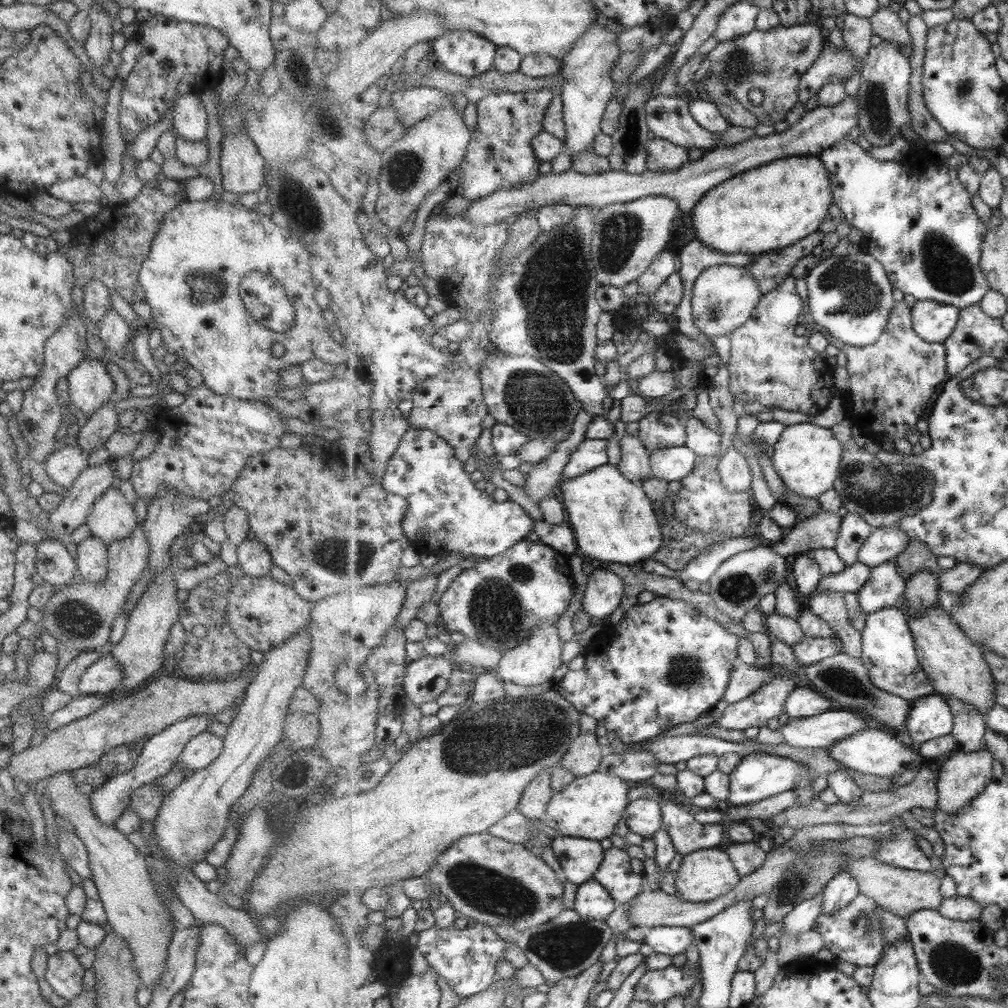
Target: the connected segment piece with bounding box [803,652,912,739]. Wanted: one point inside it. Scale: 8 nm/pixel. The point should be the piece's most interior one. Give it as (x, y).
(843, 679)

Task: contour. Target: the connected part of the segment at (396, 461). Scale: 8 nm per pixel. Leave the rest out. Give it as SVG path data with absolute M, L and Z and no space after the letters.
M412 426L405 433L399 449L393 454L392 460L389 460L381 482L387 492L403 496L410 502L402 526L412 545L417 545L421 550L433 552L438 549L447 551L447 554L459 553L469 558L482 556L490 559L509 551L534 532L535 521L517 502L497 502L487 494L487 490L475 488L475 482L465 472L465 464L458 460L454 446L431 429Z

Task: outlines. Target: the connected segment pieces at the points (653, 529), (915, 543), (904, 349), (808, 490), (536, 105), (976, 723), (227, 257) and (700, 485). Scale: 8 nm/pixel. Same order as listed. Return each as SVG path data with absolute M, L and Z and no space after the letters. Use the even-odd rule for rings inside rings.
M605 464L582 476L563 480L558 494L567 510L567 523L577 538L579 552L596 564L601 560L619 564L644 562L664 544L659 518L642 482L629 481L618 467Z
M912 540L907 550L899 555L897 565L903 573L903 576L909 580L915 573L919 571L929 571L939 575L942 568L940 567L939 557L929 549L929 545L925 541Z
M797 278L796 285L797 292L805 300L806 326L823 333L830 344L847 357L848 389L839 390L846 418L850 418L853 426L863 431L866 438L879 441L907 438L919 420L927 420L941 389L952 378L948 371L946 344L923 340L914 329L913 306L907 306L902 300L896 302L891 311L890 323L875 344L866 347L849 345L813 320L806 279Z
M818 421L787 425L781 438L772 447L772 462L775 471L788 487L805 498L818 499L834 489L838 480L846 446L831 428L824 428Z
M543 88L543 90L537 90L537 92L514 93L507 91L491 93L491 95L483 97L478 102L478 128L473 131L473 138L469 143L466 159L447 180L450 185L450 191L447 195L448 200L447 198L443 200L445 201L444 207L451 206L450 200L453 200L456 195L475 202L476 200L487 198L493 192L514 188L517 184L530 184L533 180L539 178L541 161L535 155L535 149L531 142L533 142L535 136L545 131L546 113L551 103L554 102L555 95L557 95L557 91L551 90L551 88Z
M949 695L946 697L954 712L954 730L952 732L958 741L960 751L979 752L986 749L984 741L985 734L988 732L986 717L973 704Z
M185 199L161 217L149 252L139 268L138 281L143 288L144 301L153 314L149 324L151 330L159 332L167 351L175 353L177 358L185 358L185 363L200 372L205 387L241 400L265 402L266 398L280 396L279 372L309 359L319 359L342 369L342 363L349 362L351 354L343 349L341 340L332 330L330 318L315 302L317 286L311 276L310 260L307 244L287 228L273 224L267 215L221 199ZM251 271L269 274L281 284L285 296L293 304L295 322L285 332L273 332L259 326L244 309L237 290L239 280ZM275 342L283 346L282 356L271 355Z
M699 456L694 472L681 481L681 490L677 493L678 520L696 531L720 532L732 534L732 537L745 537L747 530L751 529L753 506L749 492L733 493L722 484L722 474L718 470L720 458Z

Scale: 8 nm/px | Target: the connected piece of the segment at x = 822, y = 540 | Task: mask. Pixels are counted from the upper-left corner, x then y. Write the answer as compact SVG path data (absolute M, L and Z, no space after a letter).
M821 511L816 516L811 516L802 520L800 524L796 524L790 528L790 533L787 534L780 542L772 542L769 544L771 548L781 556L793 559L807 550L815 550L820 552L825 549L835 549L842 530L844 518L839 514L834 514L831 511Z

